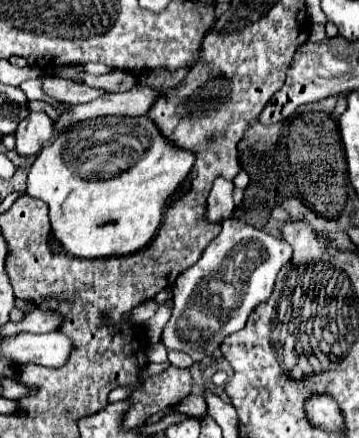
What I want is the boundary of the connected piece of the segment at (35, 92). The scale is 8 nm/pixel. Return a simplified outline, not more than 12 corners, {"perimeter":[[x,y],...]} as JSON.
{"perimeter":[[41,78],[27,80],[20,88],[28,100],[41,100],[57,108],[59,101],[44,94]]}

